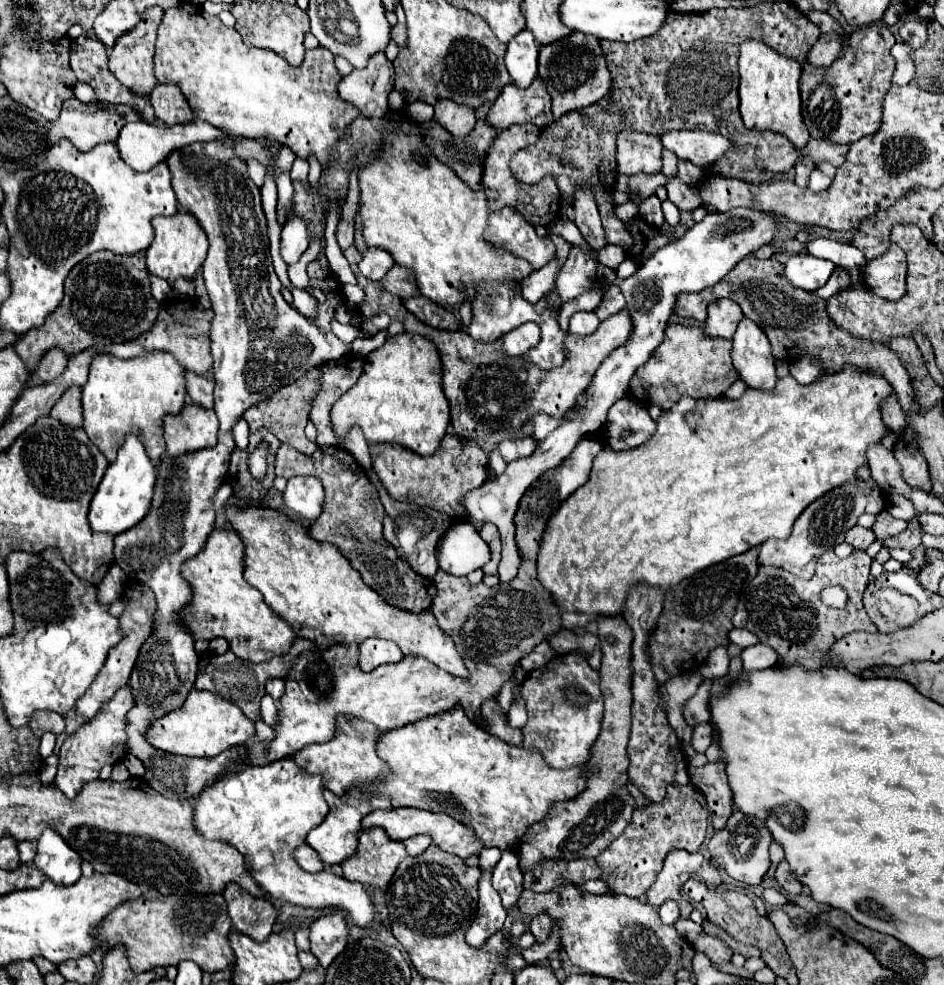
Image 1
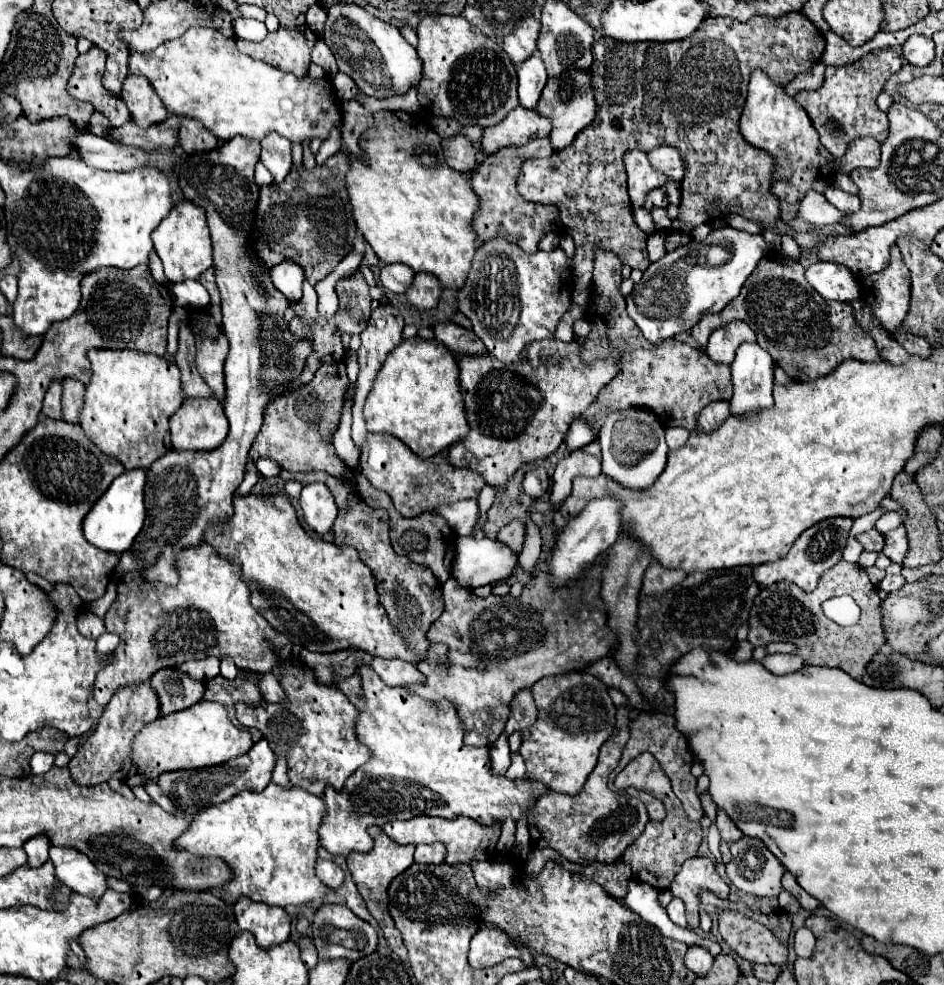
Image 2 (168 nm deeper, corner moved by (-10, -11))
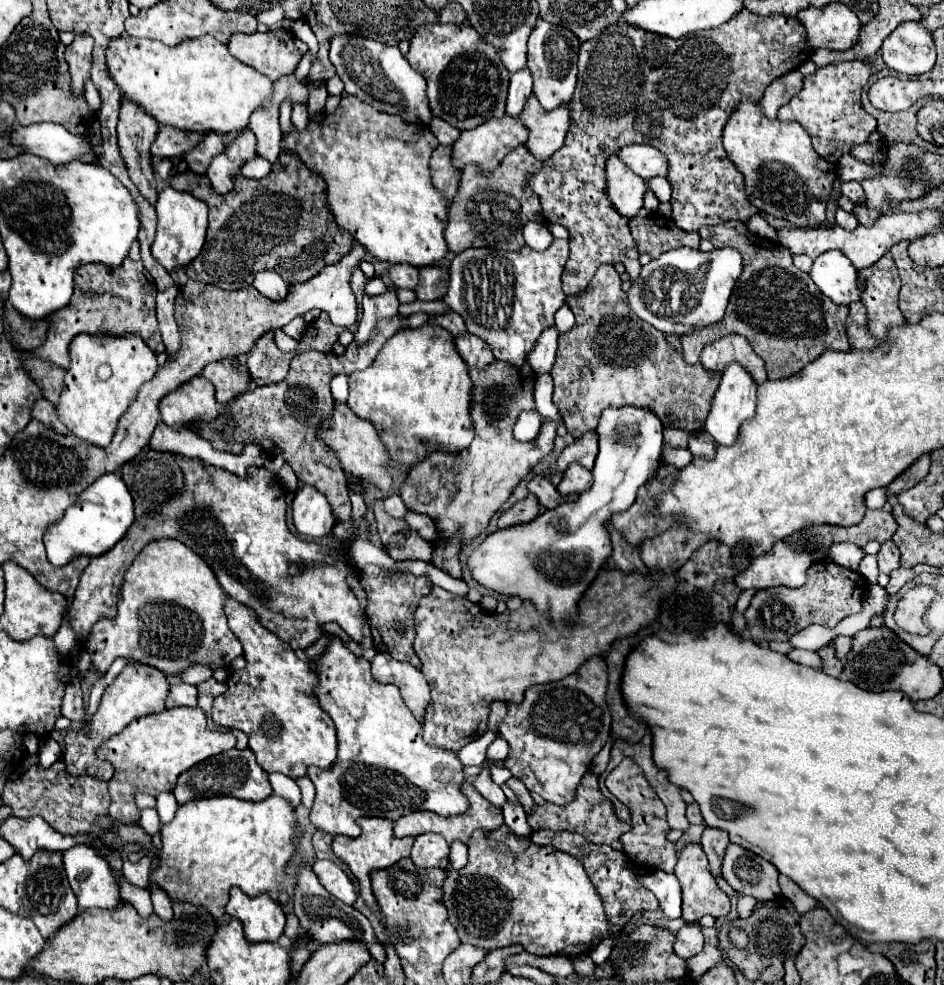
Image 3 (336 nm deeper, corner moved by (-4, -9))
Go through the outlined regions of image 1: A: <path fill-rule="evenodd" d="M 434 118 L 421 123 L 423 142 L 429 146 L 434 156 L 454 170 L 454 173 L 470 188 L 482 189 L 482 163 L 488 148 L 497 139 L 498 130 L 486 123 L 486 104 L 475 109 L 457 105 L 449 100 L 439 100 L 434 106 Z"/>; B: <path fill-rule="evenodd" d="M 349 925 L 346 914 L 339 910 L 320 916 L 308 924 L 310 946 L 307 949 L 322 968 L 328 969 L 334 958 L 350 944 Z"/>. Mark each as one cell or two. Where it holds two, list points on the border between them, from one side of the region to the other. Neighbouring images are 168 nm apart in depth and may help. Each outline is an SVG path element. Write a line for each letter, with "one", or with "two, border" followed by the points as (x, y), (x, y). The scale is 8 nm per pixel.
A: two, border (475, 109), (473, 127), (463, 136), (453, 136), (433, 119)
B: one

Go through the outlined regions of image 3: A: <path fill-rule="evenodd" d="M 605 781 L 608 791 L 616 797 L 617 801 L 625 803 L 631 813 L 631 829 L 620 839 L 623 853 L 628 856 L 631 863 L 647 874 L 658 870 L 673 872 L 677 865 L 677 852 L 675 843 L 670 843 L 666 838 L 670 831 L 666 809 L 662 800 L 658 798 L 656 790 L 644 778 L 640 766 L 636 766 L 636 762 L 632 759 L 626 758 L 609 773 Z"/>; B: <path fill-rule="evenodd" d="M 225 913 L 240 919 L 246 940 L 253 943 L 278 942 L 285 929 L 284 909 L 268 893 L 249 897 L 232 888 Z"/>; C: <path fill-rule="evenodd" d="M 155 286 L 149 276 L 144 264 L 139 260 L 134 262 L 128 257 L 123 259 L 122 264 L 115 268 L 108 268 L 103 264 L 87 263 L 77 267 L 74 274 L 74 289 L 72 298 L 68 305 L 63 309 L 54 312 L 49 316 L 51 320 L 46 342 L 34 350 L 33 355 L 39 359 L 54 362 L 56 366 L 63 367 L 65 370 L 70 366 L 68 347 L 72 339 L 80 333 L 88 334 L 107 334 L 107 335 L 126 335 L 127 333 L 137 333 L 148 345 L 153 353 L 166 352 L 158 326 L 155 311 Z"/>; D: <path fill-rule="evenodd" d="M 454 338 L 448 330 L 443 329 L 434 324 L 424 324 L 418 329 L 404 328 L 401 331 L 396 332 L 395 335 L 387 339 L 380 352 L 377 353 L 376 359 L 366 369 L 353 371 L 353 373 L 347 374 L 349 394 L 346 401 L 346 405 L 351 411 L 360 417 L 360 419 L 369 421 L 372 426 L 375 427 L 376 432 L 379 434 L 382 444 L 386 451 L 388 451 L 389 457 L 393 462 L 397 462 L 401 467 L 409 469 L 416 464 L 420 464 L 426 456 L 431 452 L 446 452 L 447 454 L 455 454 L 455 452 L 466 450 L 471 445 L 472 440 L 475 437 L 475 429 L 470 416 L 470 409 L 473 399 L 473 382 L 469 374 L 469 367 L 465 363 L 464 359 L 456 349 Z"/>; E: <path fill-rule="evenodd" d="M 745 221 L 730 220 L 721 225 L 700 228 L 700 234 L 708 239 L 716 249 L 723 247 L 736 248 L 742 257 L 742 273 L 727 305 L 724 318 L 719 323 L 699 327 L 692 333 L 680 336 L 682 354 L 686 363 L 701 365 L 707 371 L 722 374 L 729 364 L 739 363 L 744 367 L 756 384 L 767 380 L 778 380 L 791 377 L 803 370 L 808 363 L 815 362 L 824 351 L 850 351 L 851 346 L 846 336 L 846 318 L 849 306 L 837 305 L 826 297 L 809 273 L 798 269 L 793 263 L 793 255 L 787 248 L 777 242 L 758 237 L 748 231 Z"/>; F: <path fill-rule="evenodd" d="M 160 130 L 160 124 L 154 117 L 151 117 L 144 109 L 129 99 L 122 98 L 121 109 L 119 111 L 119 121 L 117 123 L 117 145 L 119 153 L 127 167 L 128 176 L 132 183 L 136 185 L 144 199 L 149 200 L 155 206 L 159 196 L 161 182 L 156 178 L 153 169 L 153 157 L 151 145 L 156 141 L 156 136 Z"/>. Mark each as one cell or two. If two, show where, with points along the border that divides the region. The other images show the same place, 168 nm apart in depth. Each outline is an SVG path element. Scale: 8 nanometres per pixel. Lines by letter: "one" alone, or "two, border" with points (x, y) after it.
A: one
B: one
C: one
D: one
E: two, border (699, 361), (701, 350), (709, 342), (728, 333), (741, 334), (763, 360), (767, 379)
F: one

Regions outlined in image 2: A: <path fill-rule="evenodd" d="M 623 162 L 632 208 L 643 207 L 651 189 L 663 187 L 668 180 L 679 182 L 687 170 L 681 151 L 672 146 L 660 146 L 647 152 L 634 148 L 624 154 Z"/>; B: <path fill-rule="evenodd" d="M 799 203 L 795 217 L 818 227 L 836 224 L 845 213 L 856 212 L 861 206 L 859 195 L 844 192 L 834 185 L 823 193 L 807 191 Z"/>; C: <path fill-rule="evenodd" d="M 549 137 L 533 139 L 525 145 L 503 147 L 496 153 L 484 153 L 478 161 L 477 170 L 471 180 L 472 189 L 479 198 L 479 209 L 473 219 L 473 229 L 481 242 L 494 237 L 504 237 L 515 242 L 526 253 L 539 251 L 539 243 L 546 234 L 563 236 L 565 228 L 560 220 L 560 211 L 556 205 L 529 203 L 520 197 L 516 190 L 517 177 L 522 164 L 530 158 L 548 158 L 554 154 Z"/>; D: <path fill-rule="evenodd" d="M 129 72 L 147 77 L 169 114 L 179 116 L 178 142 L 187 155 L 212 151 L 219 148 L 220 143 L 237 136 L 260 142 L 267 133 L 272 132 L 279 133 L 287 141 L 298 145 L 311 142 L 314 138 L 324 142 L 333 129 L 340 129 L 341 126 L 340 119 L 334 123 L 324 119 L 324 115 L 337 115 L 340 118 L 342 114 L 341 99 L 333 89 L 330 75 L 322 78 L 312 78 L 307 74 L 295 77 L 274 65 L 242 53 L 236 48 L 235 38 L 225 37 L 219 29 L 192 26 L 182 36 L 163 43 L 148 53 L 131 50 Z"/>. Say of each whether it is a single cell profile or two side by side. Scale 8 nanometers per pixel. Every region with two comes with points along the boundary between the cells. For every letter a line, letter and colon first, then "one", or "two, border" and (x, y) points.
A: two, border (647, 152), (646, 155), (649, 162), (669, 179)
B: two, border (823, 193), (823, 196), (843, 214)
C: one
D: two, border (179, 116), (195, 118), (220, 142)

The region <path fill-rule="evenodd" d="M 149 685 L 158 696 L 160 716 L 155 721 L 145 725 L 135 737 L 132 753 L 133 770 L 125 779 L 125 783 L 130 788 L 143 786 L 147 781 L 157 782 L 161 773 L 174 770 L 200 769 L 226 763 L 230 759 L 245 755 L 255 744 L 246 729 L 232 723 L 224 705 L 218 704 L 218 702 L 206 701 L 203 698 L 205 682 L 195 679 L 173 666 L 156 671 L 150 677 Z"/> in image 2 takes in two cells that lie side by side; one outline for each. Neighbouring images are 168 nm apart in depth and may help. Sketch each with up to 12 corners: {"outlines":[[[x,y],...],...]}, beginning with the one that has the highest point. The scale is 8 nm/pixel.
{"outlines":[[[175,666],[149,685],[162,717],[198,704],[205,682]],[[204,698],[133,743],[131,787],[220,765],[255,744]]]}

